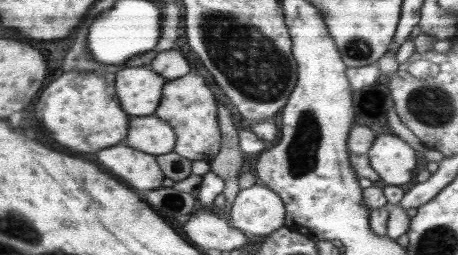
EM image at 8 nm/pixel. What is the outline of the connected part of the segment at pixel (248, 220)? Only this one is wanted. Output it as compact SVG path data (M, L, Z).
M264 185L242 189L233 201L229 223L252 235L268 235L284 227L285 205L282 198Z

